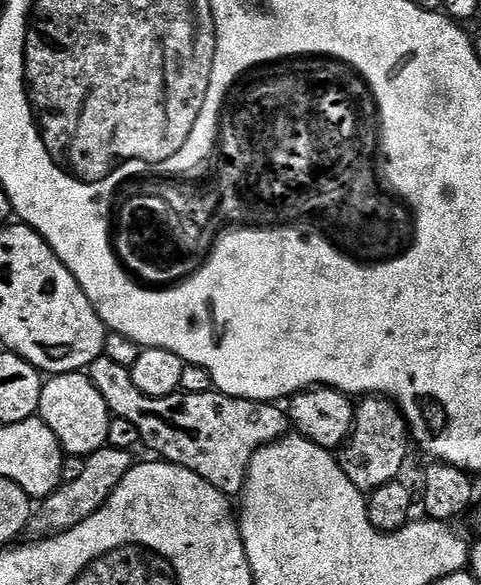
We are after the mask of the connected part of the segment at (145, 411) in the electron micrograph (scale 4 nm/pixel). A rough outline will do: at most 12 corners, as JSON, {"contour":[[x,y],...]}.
{"contour":[[130,368],[87,369],[110,412],[166,463],[242,494],[291,431],[276,402],[213,389],[152,399]]}

